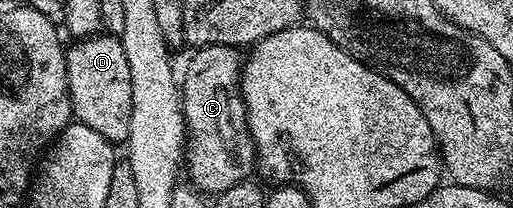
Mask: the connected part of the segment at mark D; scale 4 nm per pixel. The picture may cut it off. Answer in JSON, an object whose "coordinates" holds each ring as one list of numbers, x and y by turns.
{"coordinates":[[96,35,76,40,75,45,66,50,67,90,71,100,71,115,78,124,93,127,97,135,103,135,112,143,126,142,129,123,133,119,133,83,129,83,129,63,125,59,125,47,115,35]]}

